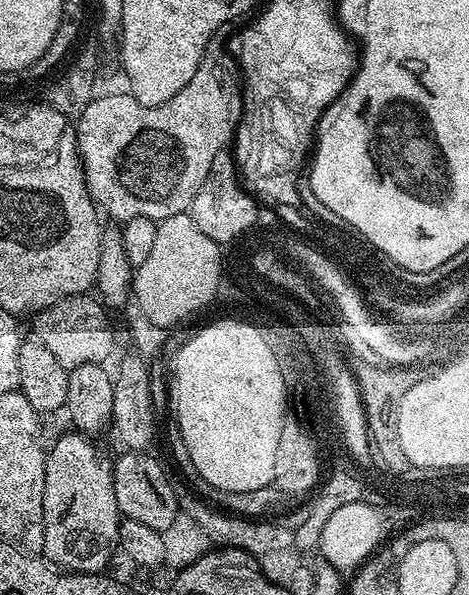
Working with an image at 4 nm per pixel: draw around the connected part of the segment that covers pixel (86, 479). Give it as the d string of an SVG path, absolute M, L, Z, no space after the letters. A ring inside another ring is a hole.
M81 432L64 434L56 443L51 443L44 459L44 491L42 512L44 513L43 557L53 566L73 574L99 574L107 571L108 557L117 553L120 540L122 515L118 500L114 496L111 465L100 455L93 439Z

